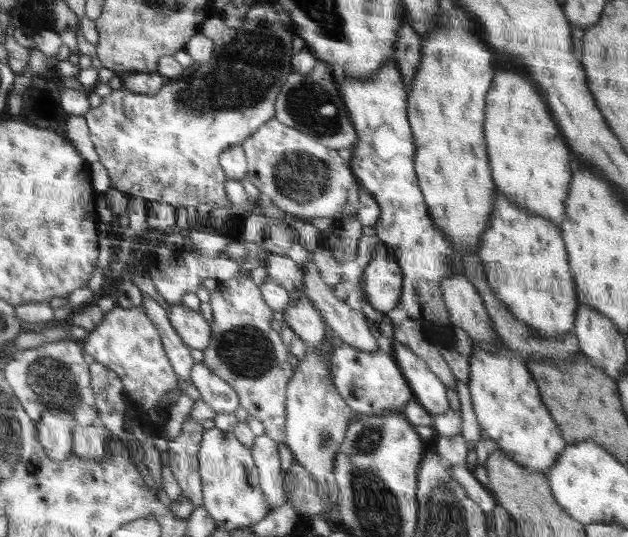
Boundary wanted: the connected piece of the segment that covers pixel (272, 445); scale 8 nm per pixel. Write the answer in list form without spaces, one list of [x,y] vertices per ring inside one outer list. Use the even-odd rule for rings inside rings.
[[[265,434],[257,436],[250,447],[254,459],[259,485],[270,509],[277,509],[287,501],[283,490],[284,475],[279,462],[278,442]]]

